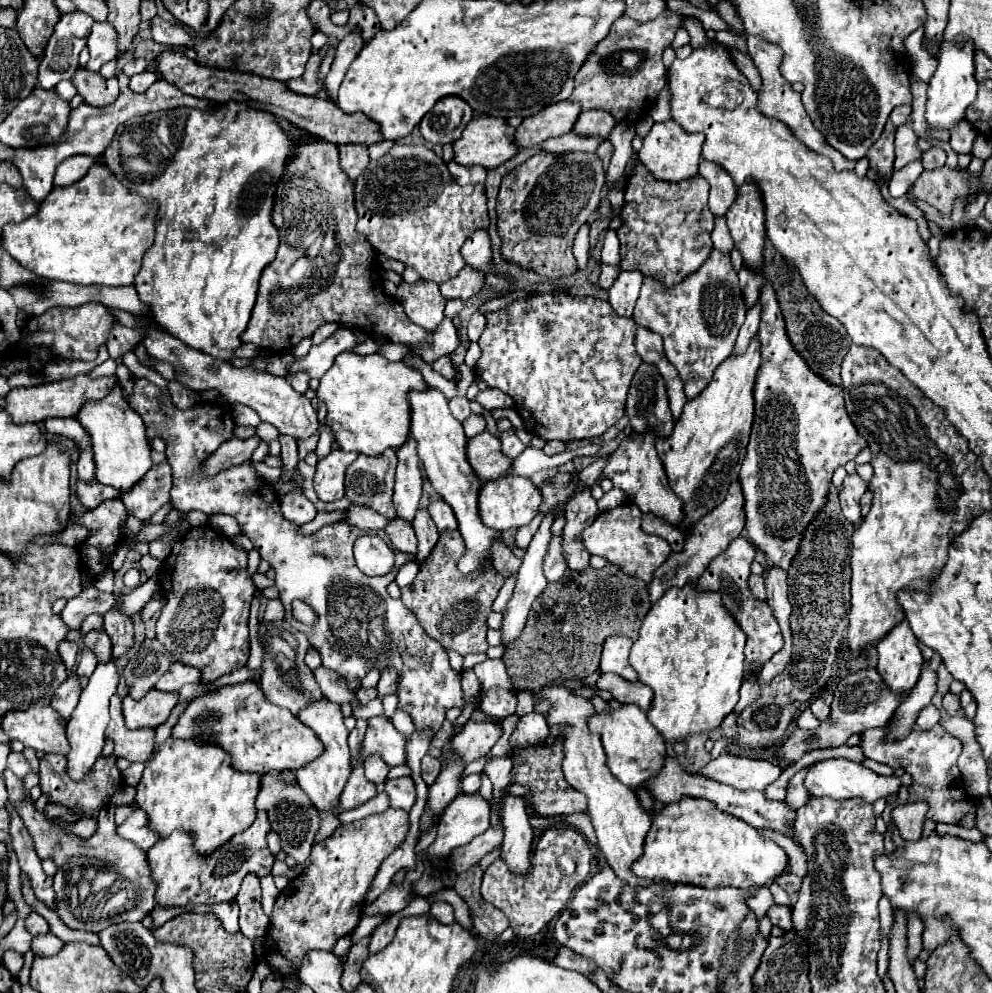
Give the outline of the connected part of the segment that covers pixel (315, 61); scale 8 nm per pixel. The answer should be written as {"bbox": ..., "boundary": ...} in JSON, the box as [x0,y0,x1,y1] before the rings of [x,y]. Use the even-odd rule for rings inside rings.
{"bbox":[286,54,320,96],"boundary":[[[312,54],[310,56],[310,60],[308,60],[308,64],[306,64],[306,70],[304,70],[304,74],[300,76],[300,78],[296,78],[296,80],[290,80],[288,84],[286,84],[286,88],[288,90],[292,90],[292,92],[296,92],[296,94],[306,94],[306,96],[314,96],[316,92],[318,92],[318,82],[316,82],[316,70],[318,70],[318,66],[320,66],[320,54]]]}

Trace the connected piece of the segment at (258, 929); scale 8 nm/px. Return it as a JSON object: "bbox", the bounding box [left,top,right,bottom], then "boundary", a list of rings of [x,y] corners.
{"bbox":[236,874,268,942],"boundary":[[[246,874],[236,902],[240,906],[240,932],[256,942],[268,930],[268,916],[260,906],[260,878],[256,874]]]}

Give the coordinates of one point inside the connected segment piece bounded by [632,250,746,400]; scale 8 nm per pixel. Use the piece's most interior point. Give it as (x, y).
(699, 318)

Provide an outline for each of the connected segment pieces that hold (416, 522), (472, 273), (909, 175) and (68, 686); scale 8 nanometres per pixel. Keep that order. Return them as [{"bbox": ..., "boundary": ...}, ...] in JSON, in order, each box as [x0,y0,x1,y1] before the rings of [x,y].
[{"bbox":[412,510,438,562],"boundary":[[[418,510],[416,518],[412,520],[412,528],[418,538],[418,552],[416,552],[418,562],[424,562],[428,558],[428,554],[432,554],[432,550],[438,542],[438,530],[426,510]]]},{"bbox":[440,266,486,298],"boundary":[[[464,266],[458,276],[454,276],[452,280],[440,284],[440,292],[444,294],[444,298],[472,298],[472,294],[478,294],[480,288],[484,286],[486,276],[472,268],[472,266]]]},{"bbox":[890,160,922,198],"boundary":[[[916,160],[916,162],[910,162],[906,164],[904,168],[900,170],[894,170],[892,178],[890,178],[890,194],[894,198],[900,198],[908,192],[908,188],[916,182],[916,178],[922,174],[922,160]]]},{"bbox":[50,676,80,722],"boundary":[[[70,676],[64,684],[60,684],[60,688],[54,692],[52,696],[52,702],[50,706],[58,712],[58,716],[68,722],[72,710],[76,708],[76,702],[78,702],[78,696],[80,696],[80,684],[78,684],[78,676]]]}]

